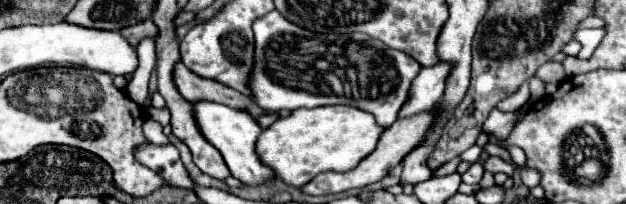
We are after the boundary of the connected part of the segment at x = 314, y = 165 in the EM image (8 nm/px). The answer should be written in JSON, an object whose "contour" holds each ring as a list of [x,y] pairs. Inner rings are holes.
{"contour":[[[321,106],[315,110],[299,108],[299,110],[293,110],[287,118],[279,118],[267,130],[263,130],[263,134],[257,140],[257,154],[259,154],[259,158],[263,158],[263,162],[267,166],[271,166],[275,170],[275,174],[283,182],[301,188],[313,176],[317,176],[321,172],[347,172],[347,170],[355,168],[365,156],[369,156],[377,148],[377,142],[379,142],[383,130],[385,128],[375,122],[373,114],[353,108],[353,106]]]}

